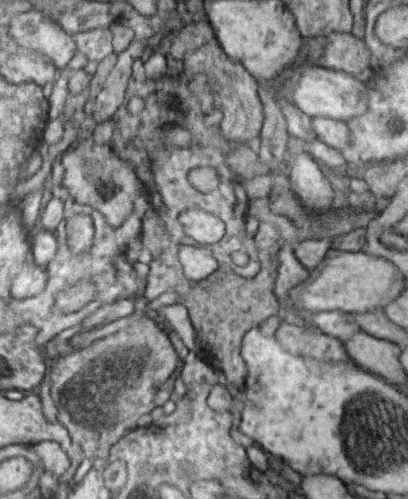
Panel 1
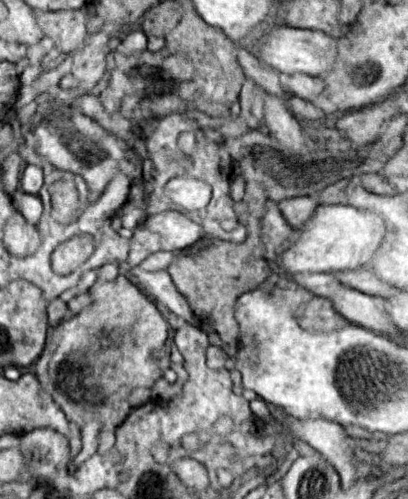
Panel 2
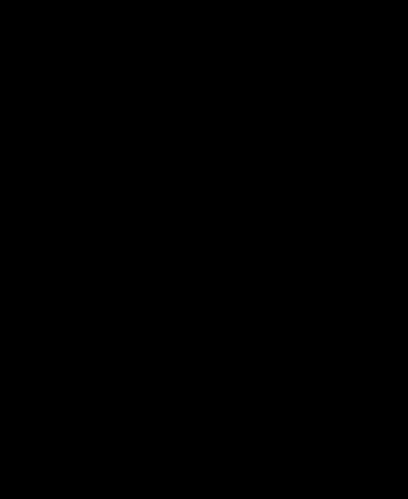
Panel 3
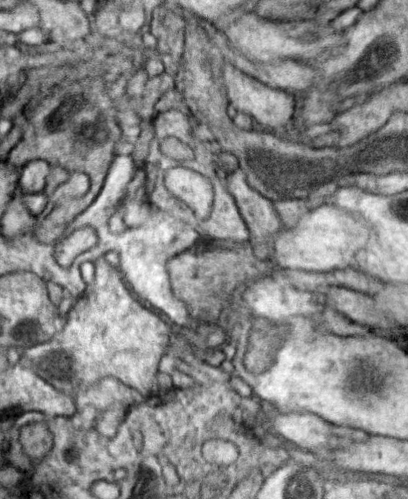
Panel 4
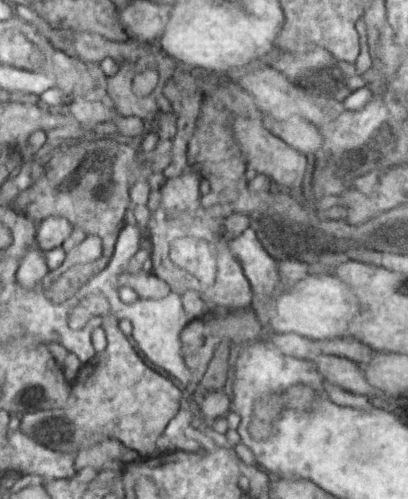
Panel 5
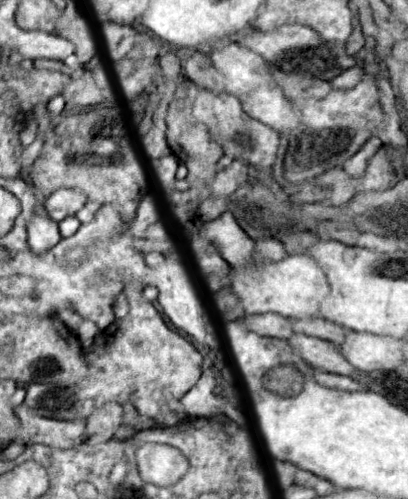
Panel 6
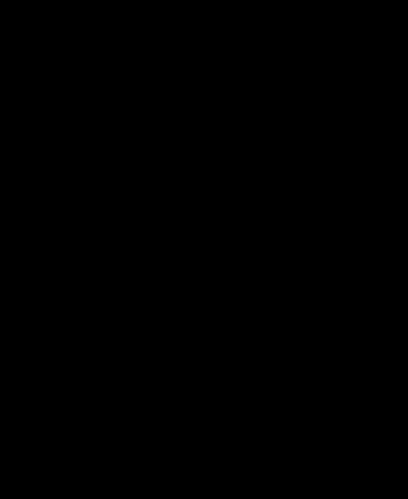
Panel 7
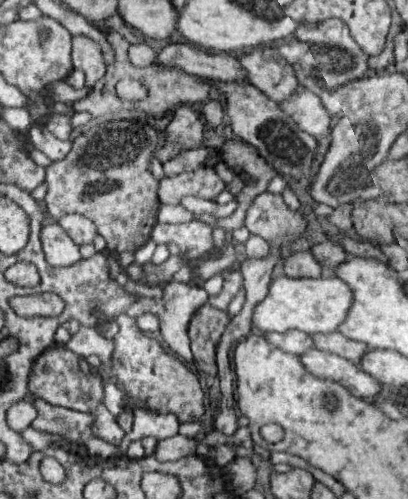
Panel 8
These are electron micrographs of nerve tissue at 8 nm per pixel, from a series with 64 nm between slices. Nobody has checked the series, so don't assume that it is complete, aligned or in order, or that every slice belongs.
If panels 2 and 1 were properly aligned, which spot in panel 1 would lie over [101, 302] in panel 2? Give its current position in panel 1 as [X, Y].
[110, 337]

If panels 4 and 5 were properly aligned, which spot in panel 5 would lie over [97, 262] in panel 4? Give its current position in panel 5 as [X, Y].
[109, 329]

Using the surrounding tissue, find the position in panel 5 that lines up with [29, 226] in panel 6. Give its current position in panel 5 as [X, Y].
[20, 255]

